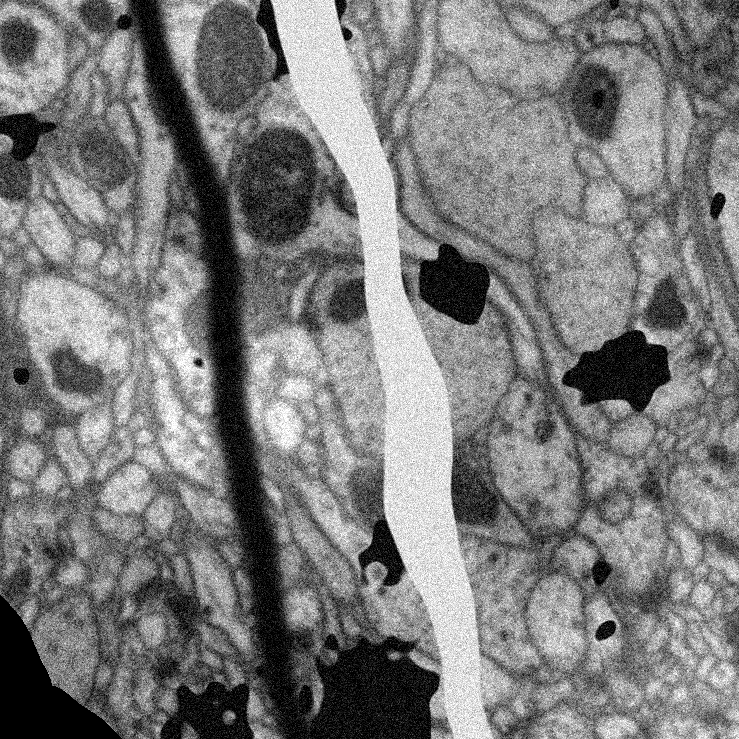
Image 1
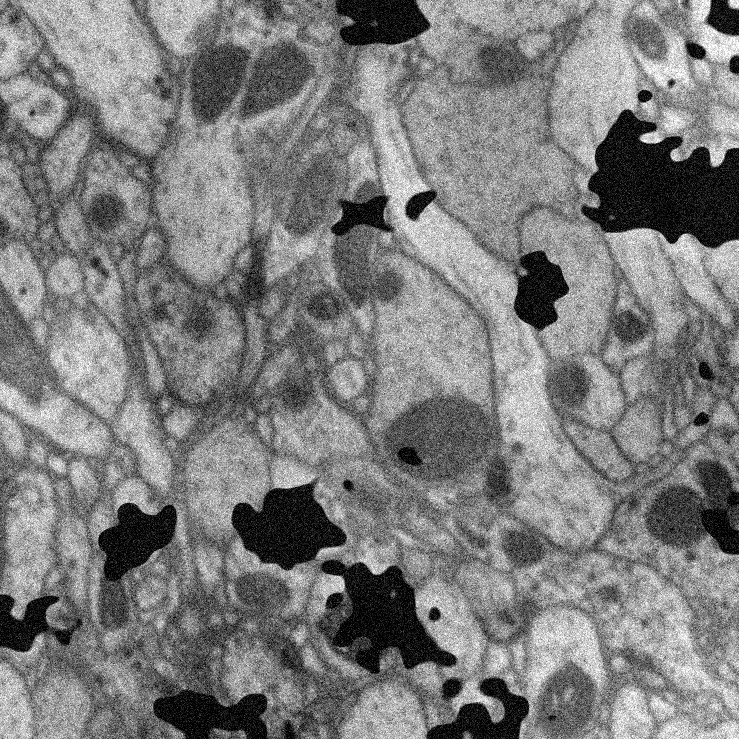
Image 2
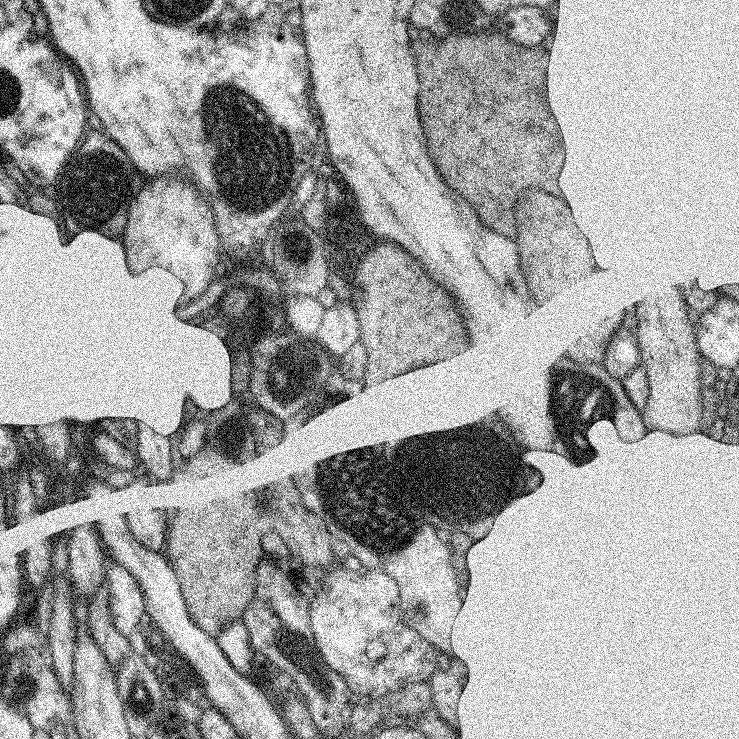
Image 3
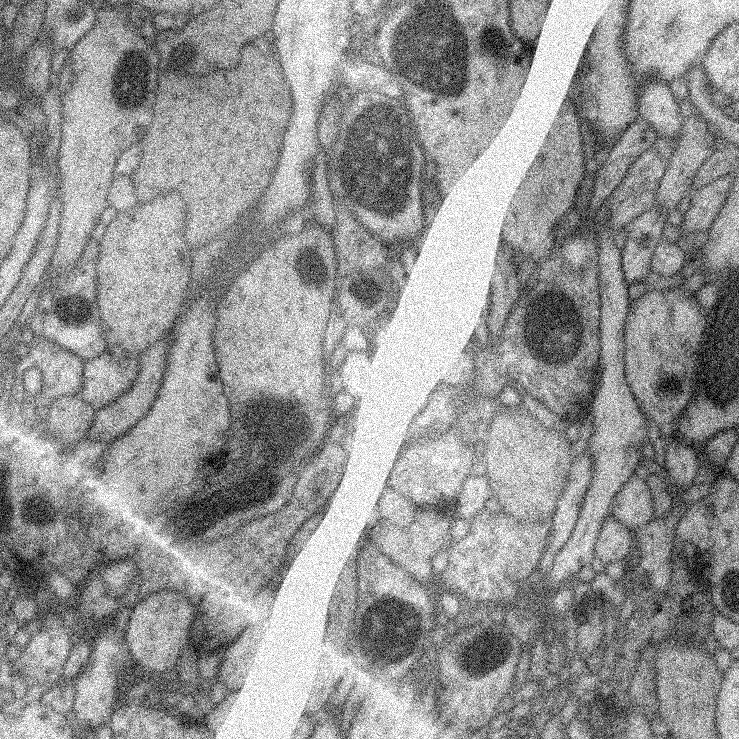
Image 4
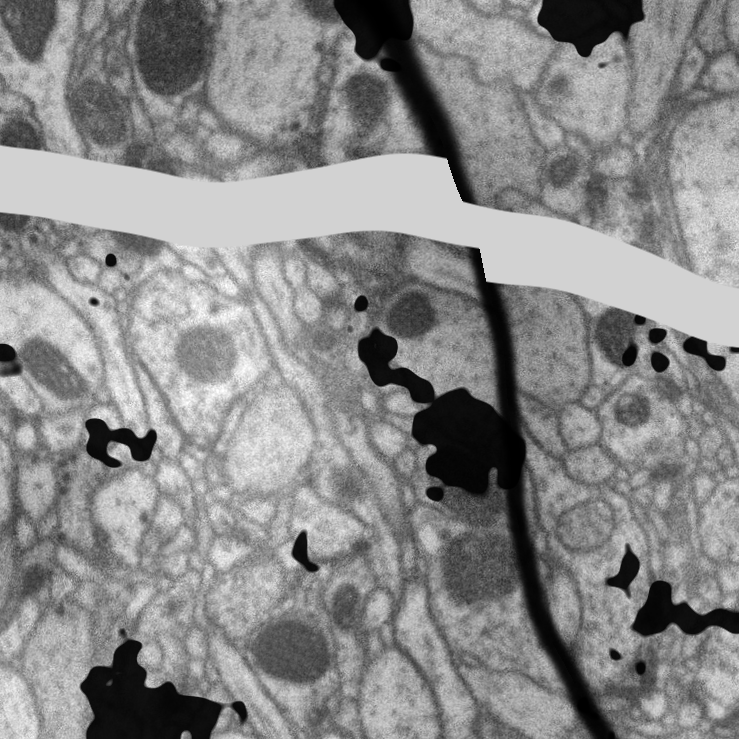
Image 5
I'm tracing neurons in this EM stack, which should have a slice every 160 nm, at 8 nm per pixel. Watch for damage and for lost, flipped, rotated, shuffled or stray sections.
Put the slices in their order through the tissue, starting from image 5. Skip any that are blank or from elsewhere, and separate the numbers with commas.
5, 1, 4, 2, 3

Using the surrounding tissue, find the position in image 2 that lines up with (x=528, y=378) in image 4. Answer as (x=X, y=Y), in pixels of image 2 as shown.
(x=230, y=372)

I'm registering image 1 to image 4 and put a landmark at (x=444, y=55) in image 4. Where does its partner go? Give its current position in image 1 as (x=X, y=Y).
(x=212, y=84)

